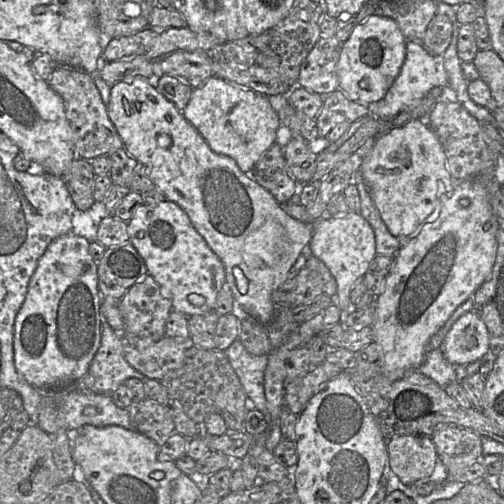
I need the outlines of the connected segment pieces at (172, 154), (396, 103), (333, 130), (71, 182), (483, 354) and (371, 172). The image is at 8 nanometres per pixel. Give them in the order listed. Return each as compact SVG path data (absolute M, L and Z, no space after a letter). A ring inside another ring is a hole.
M135 78L131 81L119 81L112 85L109 103L107 105L109 118L115 126L118 135L122 139L124 148L129 155L135 158L139 165L146 168L146 174L157 189L163 193L165 199L176 203L187 213L196 231L204 238L211 250L221 260L225 268L226 283L230 287L235 303L238 304L249 317L262 325L268 325L273 320L276 310L271 299L272 293L278 290L282 283L286 280L288 272L293 267L302 251L308 251L307 247L312 237L312 224L298 221L287 215L271 193L260 186L250 175L243 173L234 159L229 156L215 153L198 130L184 117L183 111L179 111L171 101L158 92L156 89L158 80L159 78L154 78L152 80ZM235 267L240 268L248 280L248 291L246 294L240 294L237 289L236 281L233 277L233 269Z
M407 41L406 57L401 71L384 99L377 108L377 118L392 120L405 109L414 109L420 104L420 100L433 88L445 87L448 85L448 74L444 67L443 56L433 56L421 45Z
M342 90L330 93L317 115L319 135L329 143L338 141L361 117L368 115L368 105L362 105L346 97Z
M74 159L61 176L76 209L87 211L95 202L93 196L95 174L90 160Z
M466 312L452 325L440 348L445 359L453 365L486 358L490 353L487 326L475 312Z
M420 120L383 135L363 158L360 172L384 224L395 237L410 235L437 205L442 207L452 195L456 181L448 170L440 142Z

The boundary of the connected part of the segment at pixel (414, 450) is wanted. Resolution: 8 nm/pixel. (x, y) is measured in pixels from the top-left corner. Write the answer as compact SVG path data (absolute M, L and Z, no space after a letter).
M401 435L387 439L388 464L404 485L429 478L438 460L435 445L428 436Z

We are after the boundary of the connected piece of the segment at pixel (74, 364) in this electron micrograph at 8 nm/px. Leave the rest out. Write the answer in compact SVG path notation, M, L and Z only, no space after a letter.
M69 232L53 240L38 261L14 323L14 362L21 377L37 388L62 388L80 378L89 367L101 344L102 297L98 286L98 263L89 253L86 238Z

